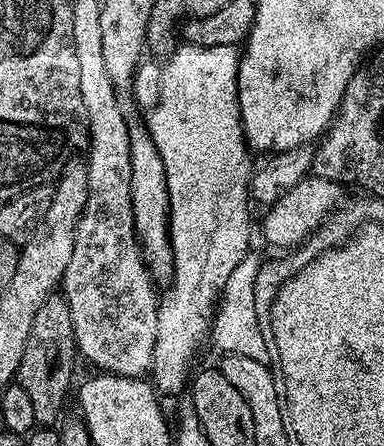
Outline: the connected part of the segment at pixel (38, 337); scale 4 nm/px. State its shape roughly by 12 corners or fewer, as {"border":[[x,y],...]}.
{"border":[[62,293],[33,316],[17,384],[40,427],[63,410],[77,351]]}

